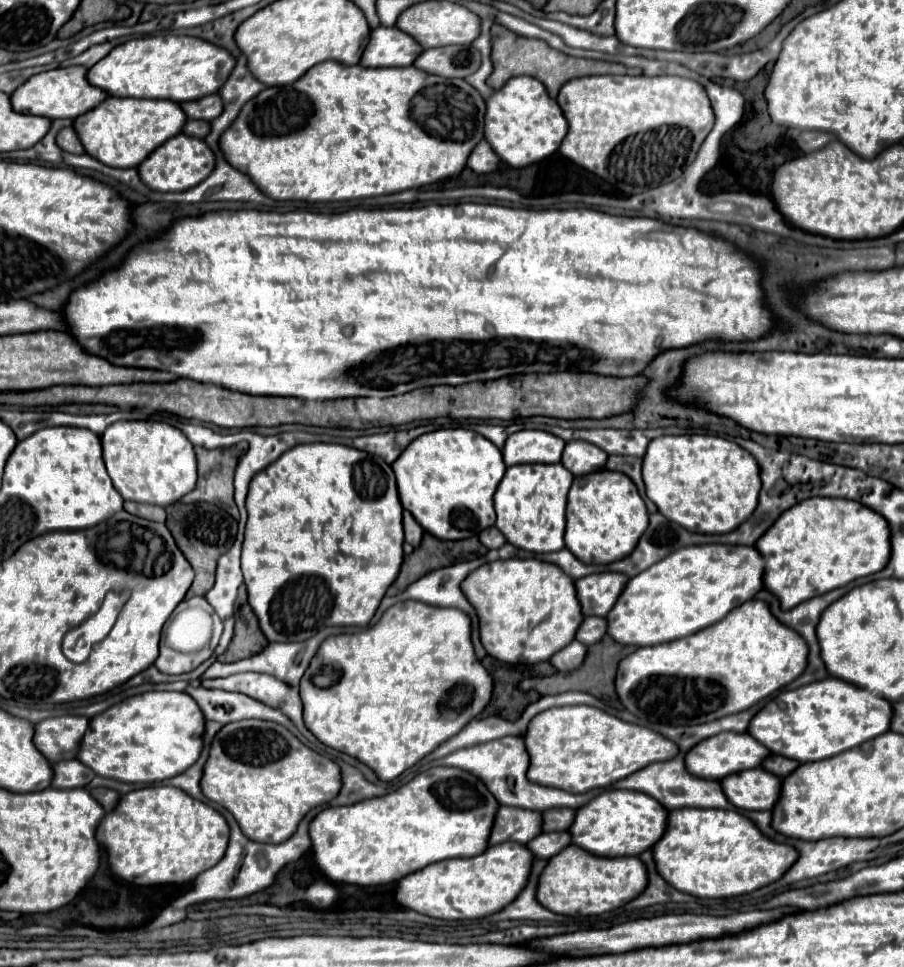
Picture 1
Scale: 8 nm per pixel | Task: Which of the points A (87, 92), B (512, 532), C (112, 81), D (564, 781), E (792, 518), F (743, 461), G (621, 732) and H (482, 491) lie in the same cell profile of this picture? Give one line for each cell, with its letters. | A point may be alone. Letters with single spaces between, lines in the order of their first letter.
A
B
C
D G
E
F
H

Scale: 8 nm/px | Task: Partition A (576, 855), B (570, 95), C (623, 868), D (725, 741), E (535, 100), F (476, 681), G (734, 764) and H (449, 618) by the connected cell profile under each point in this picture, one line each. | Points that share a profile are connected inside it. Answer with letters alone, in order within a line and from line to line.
A C
B
D G
E
F H

